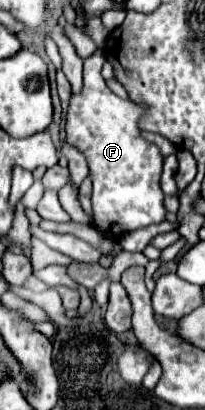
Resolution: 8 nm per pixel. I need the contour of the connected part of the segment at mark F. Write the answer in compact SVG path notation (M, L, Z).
M103 51L85 59L83 89L73 95L67 111L67 143L73 143L88 163L93 179L93 227L105 241L121 241L123 235L165 221L163 191L159 187L163 157L159 149L141 137L137 127L143 109L131 99L117 97L105 83L101 67Z

